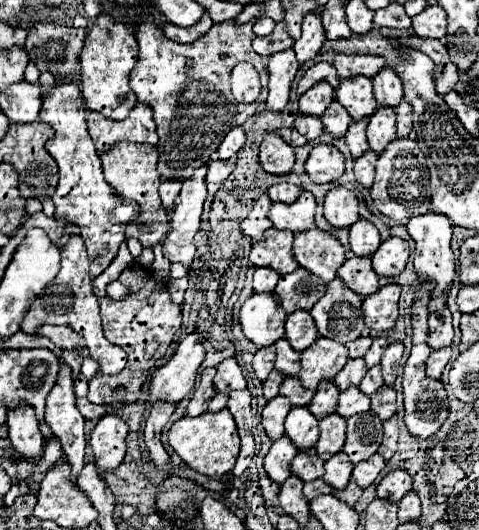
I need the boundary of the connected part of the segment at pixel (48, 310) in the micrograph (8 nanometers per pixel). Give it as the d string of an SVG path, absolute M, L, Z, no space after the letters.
M71 235L69 241L61 247L61 269L57 277L43 289L43 293L31 303L21 331L35 335L35 329L39 325L51 323L51 325L71 325L77 333L81 333L87 341L87 349L91 351L91 357L99 363L99 371L113 375L119 373L125 367L125 355L121 347L115 347L107 343L101 327L101 315L99 315L99 303L93 295L93 281L89 277L89 255L85 251L83 239L79 235Z

